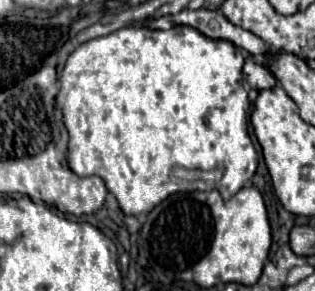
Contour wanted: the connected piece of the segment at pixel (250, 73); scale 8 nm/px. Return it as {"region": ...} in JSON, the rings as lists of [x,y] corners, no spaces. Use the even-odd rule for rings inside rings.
{"region":[[[247,58],[247,60],[245,60],[243,74],[245,74],[245,80],[249,82],[249,86],[251,86],[251,88],[255,88],[255,90],[273,88],[273,86],[277,84],[277,80],[275,80],[273,72],[271,72],[267,66],[263,66],[263,64],[255,62],[253,58]]]}

